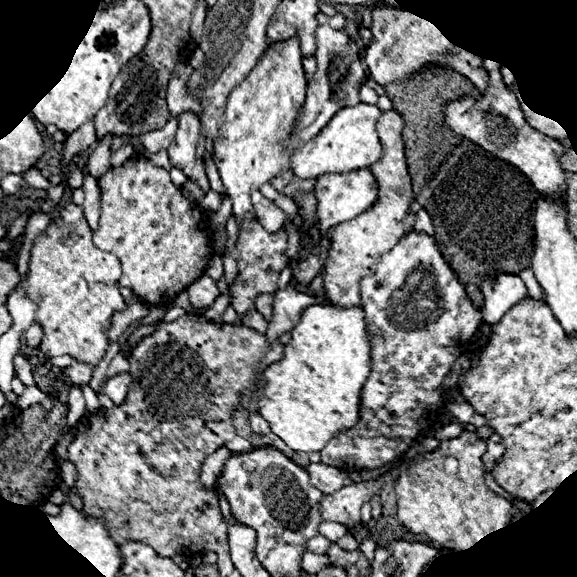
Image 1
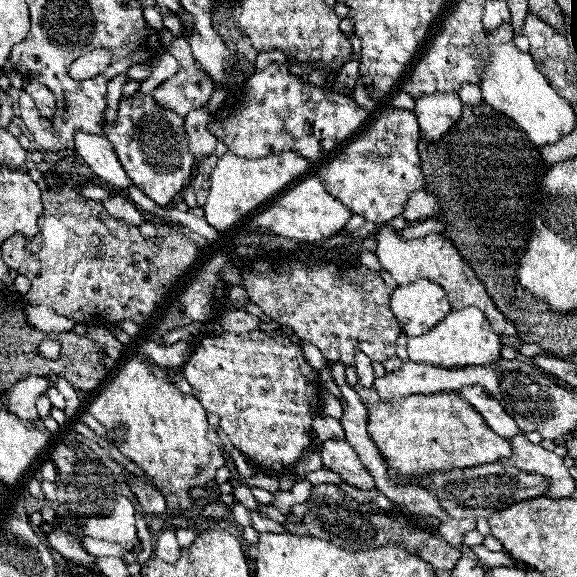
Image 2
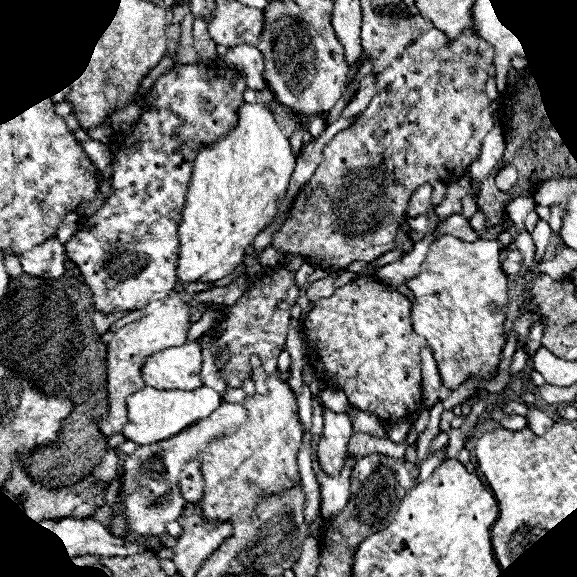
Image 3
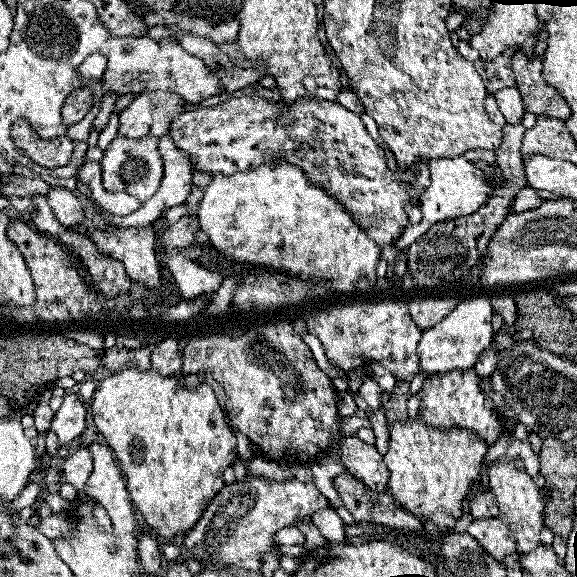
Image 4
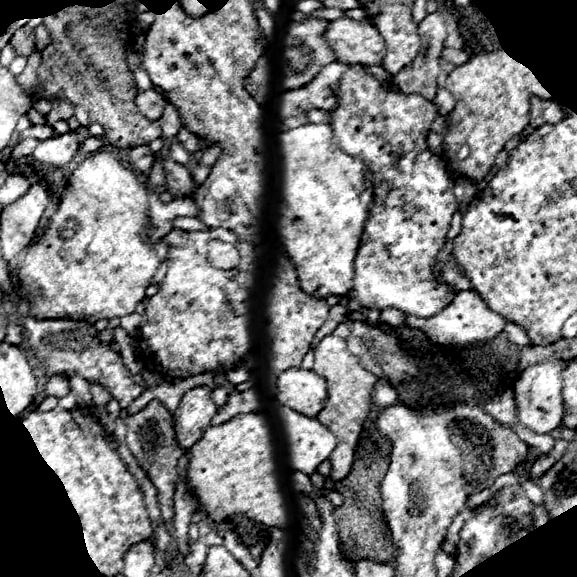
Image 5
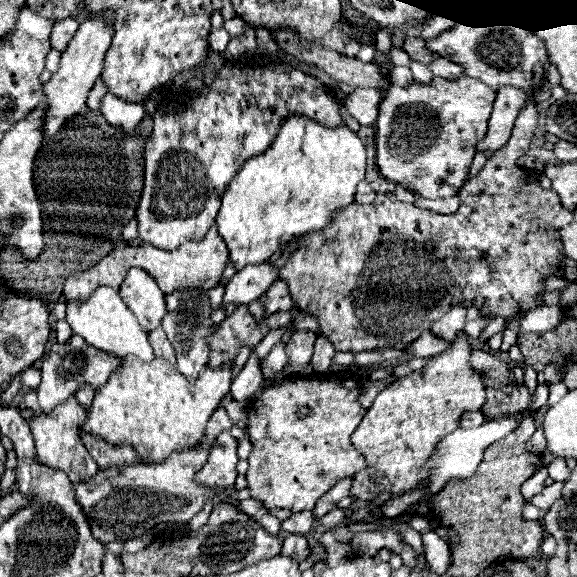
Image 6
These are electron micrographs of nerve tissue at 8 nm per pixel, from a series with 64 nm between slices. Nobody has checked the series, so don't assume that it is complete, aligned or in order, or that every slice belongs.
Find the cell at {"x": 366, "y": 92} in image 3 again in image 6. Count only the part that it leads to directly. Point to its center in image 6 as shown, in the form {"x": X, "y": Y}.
{"x": 441, "y": 206}

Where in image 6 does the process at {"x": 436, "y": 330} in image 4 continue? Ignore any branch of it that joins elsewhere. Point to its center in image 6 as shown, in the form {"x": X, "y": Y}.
{"x": 106, "y": 322}

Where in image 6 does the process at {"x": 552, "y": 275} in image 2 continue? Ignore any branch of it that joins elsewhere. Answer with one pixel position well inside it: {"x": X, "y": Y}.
{"x": 17, "y": 214}

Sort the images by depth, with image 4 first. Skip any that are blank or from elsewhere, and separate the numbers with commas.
4, 5, 2, 3, 1, 6

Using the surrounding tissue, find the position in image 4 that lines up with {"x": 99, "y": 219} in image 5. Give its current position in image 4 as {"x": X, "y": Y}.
{"x": 145, "y": 412}

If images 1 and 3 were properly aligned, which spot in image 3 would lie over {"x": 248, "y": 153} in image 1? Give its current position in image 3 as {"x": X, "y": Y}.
{"x": 263, "y": 416}

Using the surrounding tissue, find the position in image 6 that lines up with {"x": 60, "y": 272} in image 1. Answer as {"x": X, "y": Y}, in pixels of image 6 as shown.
{"x": 411, "y": 455}

